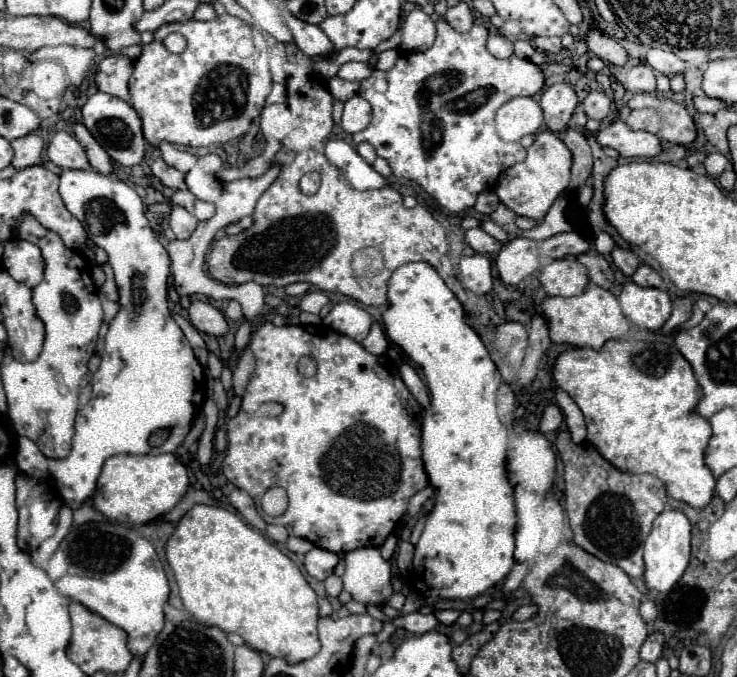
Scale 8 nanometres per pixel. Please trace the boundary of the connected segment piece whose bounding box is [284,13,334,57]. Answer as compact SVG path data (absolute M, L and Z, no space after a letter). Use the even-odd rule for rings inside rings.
M286 13L284 15L286 25L290 27L292 35L294 35L294 43L310 57L324 57L334 53L332 51L332 41L328 39L328 35L324 35L324 31L320 31L318 25L310 25L304 23L300 19L296 19L294 15Z

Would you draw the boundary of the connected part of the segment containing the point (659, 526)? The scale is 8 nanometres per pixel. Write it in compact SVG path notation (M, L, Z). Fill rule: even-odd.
M664 509L654 519L652 531L650 531L646 545L644 545L646 587L656 589L656 591L670 591L676 585L676 581L682 577L682 573L686 571L688 561L690 561L690 521L682 511Z

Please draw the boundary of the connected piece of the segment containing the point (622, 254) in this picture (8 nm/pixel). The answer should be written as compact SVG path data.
M620 247L612 249L612 261L624 275L632 275L636 271L636 267L640 265L640 259L632 251L626 251Z

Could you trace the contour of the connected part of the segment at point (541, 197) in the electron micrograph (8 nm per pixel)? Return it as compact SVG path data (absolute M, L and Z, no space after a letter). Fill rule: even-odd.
M540 131L536 135L536 141L528 147L528 155L524 163L516 163L514 167L506 169L498 183L496 183L496 195L498 199L512 209L516 215L530 217L534 221L542 221L548 213L554 199L568 189L570 183L570 165L572 165L572 153L564 145L562 139L558 139L552 131Z

